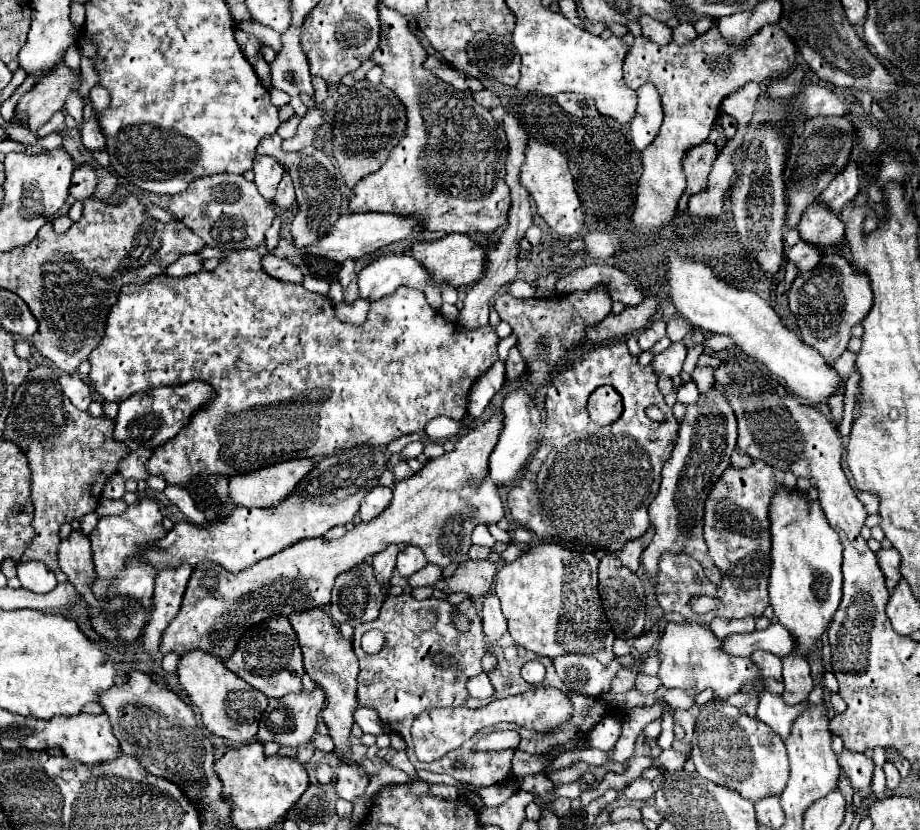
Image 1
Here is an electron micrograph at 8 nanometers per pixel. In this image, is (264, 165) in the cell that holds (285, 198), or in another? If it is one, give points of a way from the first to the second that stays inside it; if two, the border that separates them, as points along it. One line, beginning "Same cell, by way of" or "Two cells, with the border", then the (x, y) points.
Two cells, with the border (273, 202), (276, 194), (276, 189), (278, 188), (279, 182), (281, 182), (283, 177), (282, 164)

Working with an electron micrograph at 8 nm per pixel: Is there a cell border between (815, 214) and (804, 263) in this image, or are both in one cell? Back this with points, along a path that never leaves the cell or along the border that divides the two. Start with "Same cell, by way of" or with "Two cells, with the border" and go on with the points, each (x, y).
Two cells, with the border (800, 239), (804, 240), (806, 243), (812, 244), (815, 248), (818, 248), (820, 250), (821, 258)

